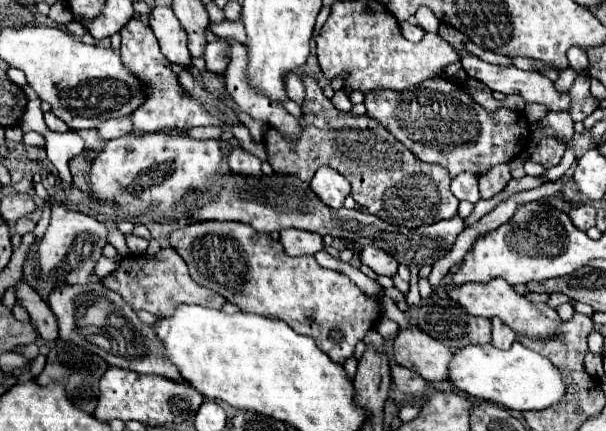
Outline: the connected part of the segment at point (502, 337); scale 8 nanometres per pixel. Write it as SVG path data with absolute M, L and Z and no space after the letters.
M492 318L492 344L496 348L508 350L514 340L516 340L514 330L510 326L506 326L500 318Z

